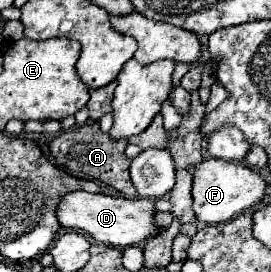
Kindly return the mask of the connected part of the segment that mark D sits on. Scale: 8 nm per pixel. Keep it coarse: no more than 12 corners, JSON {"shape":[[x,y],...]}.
{"shape":[[73,191],[57,221],[125,249],[159,233],[151,199]]}

